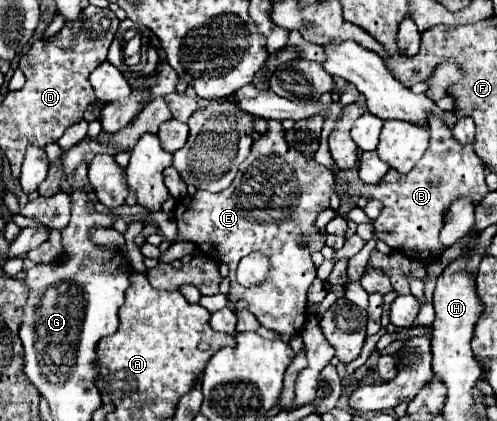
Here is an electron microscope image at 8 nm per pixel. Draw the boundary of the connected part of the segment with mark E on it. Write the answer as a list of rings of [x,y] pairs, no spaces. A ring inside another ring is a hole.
[[[268,121],[268,133],[254,141],[250,155],[240,165],[228,189],[220,193],[196,191],[194,197],[182,197],[182,201],[176,203],[178,241],[188,239],[202,254],[230,267],[230,303],[246,301],[246,309],[254,313],[264,327],[294,337],[300,335],[306,323],[308,289],[316,279],[310,245],[314,251],[324,245],[324,237],[318,237],[314,221],[320,211],[328,209],[332,191],[332,171],[316,161],[306,161],[302,153],[294,153],[294,149],[286,145],[280,121]],[[298,237],[308,237],[308,245],[300,245]],[[252,251],[262,251],[270,259],[270,275],[268,281],[246,293],[246,287],[238,285],[236,265]]]

